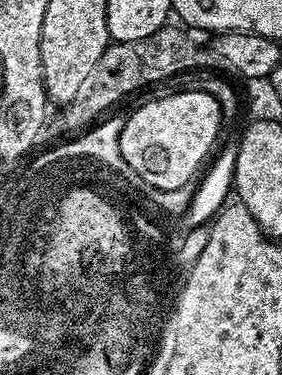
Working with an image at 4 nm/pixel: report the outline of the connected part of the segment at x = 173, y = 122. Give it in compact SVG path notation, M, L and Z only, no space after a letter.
M204 89L163 95L160 99L151 99L148 103L141 104L131 116L123 119L121 153L125 161L129 161L129 165L133 165L133 169L137 169L137 173L145 181L149 181L149 185L161 190L178 189L185 182L196 178L201 171L199 166L204 162L203 167L208 162L207 154L219 135L219 122L224 119L225 115L220 111L218 100Z

